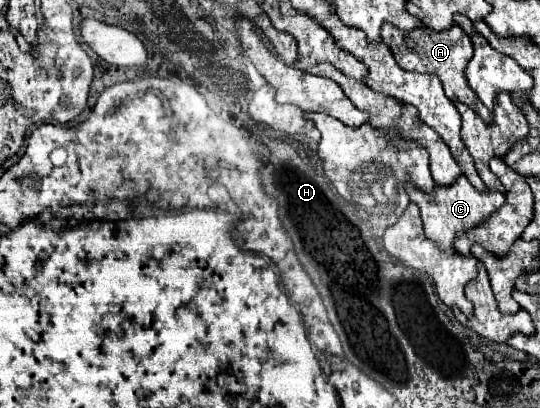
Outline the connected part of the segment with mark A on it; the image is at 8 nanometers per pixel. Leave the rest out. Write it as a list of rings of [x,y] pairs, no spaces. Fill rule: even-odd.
[[[385,24],[381,30],[381,38],[383,42],[391,48],[397,64],[403,70],[409,72],[421,72],[421,74],[435,74],[441,84],[443,90],[447,94],[449,100],[453,102],[461,102],[467,104],[469,108],[473,108],[485,122],[493,122],[491,112],[481,104],[481,100],[477,100],[477,94],[469,88],[467,78],[465,78],[465,68],[469,64],[469,60],[473,58],[473,44],[469,40],[469,36],[455,24],[453,28],[449,28],[447,32],[433,32],[433,30],[415,30],[409,36],[403,36],[397,28],[393,28],[391,24]]]

